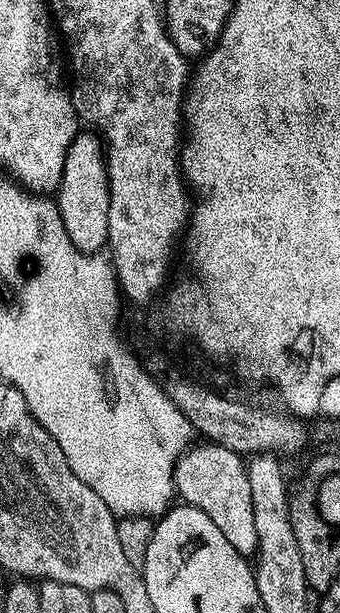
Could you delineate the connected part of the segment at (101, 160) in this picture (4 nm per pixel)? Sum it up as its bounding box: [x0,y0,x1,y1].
[56,130,111,253]

